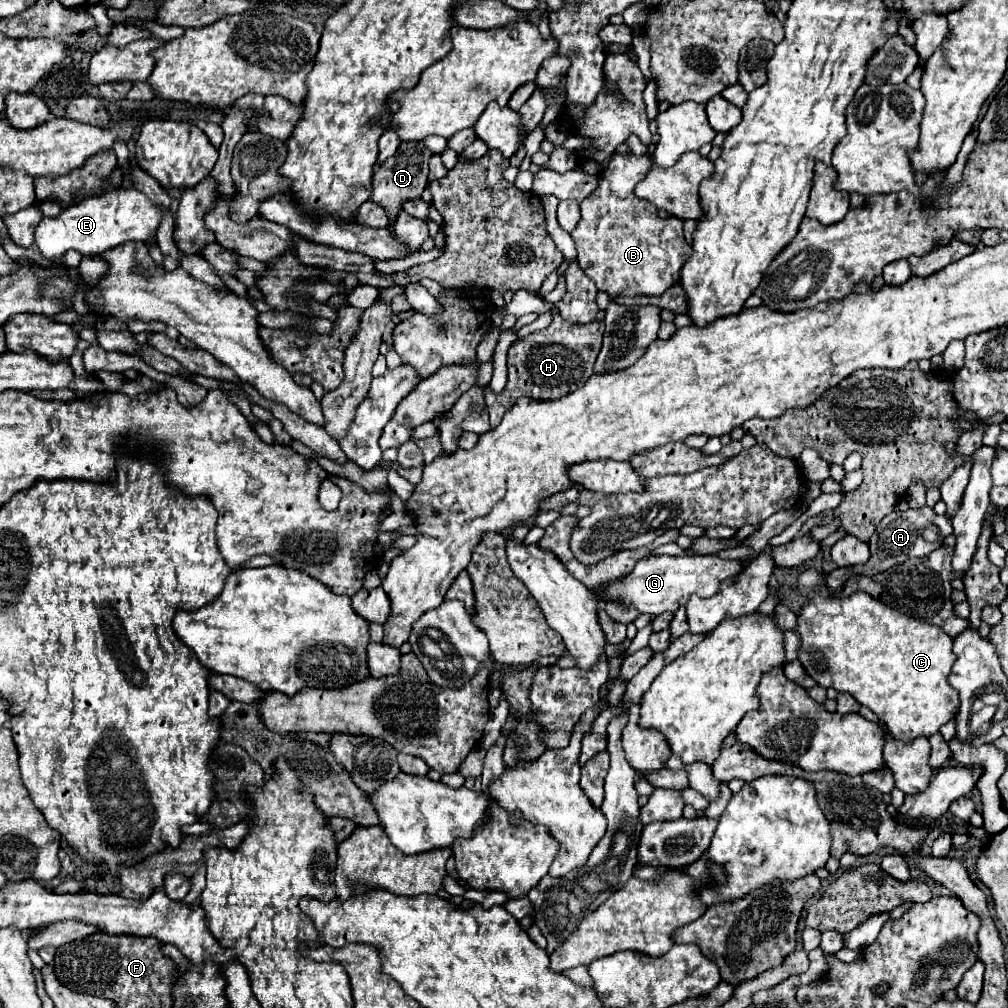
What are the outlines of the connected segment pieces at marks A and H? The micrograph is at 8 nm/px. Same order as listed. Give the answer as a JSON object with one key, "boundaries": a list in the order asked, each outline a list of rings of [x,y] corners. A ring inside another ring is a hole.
{"boundaries":[[[[928,506],[918,508],[918,510],[912,510],[912,508],[910,508],[910,510],[904,510],[904,512],[894,510],[892,514],[884,516],[884,520],[876,526],[876,532],[874,532],[872,538],[870,538],[870,552],[872,552],[870,560],[864,562],[864,564],[852,566],[852,568],[836,568],[836,570],[832,570],[830,576],[828,576],[828,588],[830,588],[830,590],[842,588],[844,582],[846,582],[846,578],[848,578],[850,574],[878,574],[878,572],[884,572],[884,570],[896,566],[896,564],[902,564],[906,558],[912,558],[912,556],[928,556],[928,552],[940,548],[942,542],[944,542],[944,538],[950,536],[950,534],[952,534],[952,524],[950,524],[950,520],[948,520],[946,516],[936,516],[936,514],[932,512],[932,508],[928,508]],[[930,524],[938,526],[938,530],[940,530],[936,542],[926,542],[926,540],[922,538],[924,528],[930,526]]],[[[558,322],[556,330],[552,330],[552,324],[550,324],[550,332],[546,328],[526,336],[524,340],[516,340],[508,350],[506,388],[498,396],[490,388],[486,392],[486,408],[490,412],[492,428],[496,428],[502,422],[504,414],[522,396],[530,396],[536,400],[550,400],[550,398],[566,396],[568,392],[574,392],[580,384],[584,384],[584,380],[588,380],[588,376],[592,376],[594,372],[594,362],[602,344],[602,334],[604,334],[604,324],[592,322],[592,342],[586,344],[586,338],[590,338],[590,330],[582,332],[580,326]]]]}

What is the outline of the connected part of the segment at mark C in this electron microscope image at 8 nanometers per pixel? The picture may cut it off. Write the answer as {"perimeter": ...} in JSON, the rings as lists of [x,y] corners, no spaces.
{"perimeter":[[[854,592],[848,598],[812,596],[800,610],[798,632],[802,636],[798,660],[806,672],[824,688],[834,686],[838,692],[850,692],[886,724],[896,740],[912,742],[918,736],[932,736],[956,716],[960,696],[948,682],[956,654],[952,652],[952,638],[940,626],[910,618],[864,592]]]}

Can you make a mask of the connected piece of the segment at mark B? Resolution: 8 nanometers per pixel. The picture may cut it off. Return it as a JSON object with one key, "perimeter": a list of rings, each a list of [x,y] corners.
{"perimeter":[[[614,154],[598,176],[598,188],[582,200],[582,218],[572,232],[578,264],[598,290],[616,296],[658,296],[668,290],[692,254],[684,240],[680,218],[660,218],[658,210],[634,196],[634,186],[646,178],[652,160],[648,154]]]}

